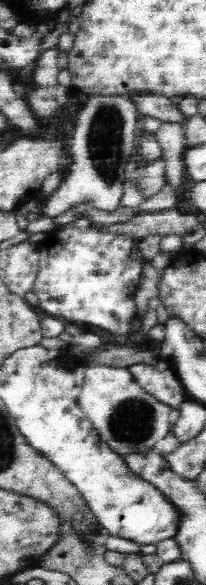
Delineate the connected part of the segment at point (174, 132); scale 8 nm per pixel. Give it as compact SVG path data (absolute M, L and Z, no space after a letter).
M164 123L154 133L158 144L162 147L162 155L165 160L164 172L167 182L179 188L182 172L184 171L183 154L186 149L183 141L185 130L178 123Z

